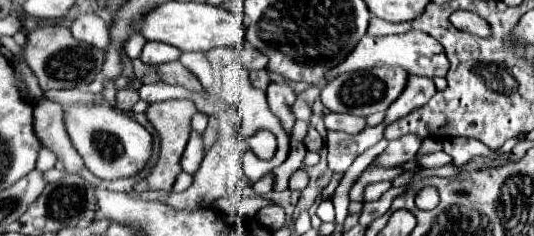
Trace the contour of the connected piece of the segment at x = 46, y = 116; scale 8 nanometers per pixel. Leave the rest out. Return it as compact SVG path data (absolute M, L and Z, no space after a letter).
M41 100L37 102L33 116L35 136L39 138L39 142L49 148L59 162L63 162L67 174L79 174L79 170L83 168L83 160L69 142L67 130L63 126L63 106L49 100Z

